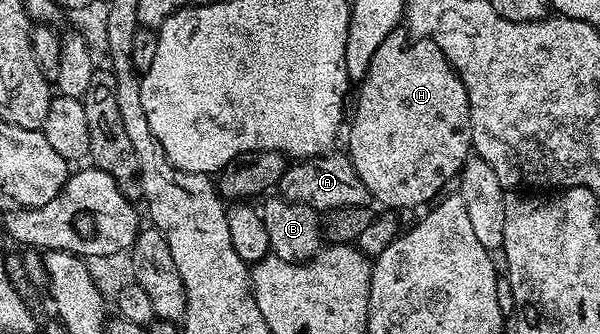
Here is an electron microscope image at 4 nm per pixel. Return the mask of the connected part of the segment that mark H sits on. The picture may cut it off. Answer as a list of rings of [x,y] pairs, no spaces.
[[[405,27],[387,32],[384,42],[375,44],[369,56],[370,65],[358,92],[354,121],[348,124],[351,165],[370,192],[371,201],[379,200],[383,209],[401,210],[429,205],[443,191],[441,188],[457,177],[466,159],[472,155],[468,90],[440,46],[431,40],[411,39]]]

